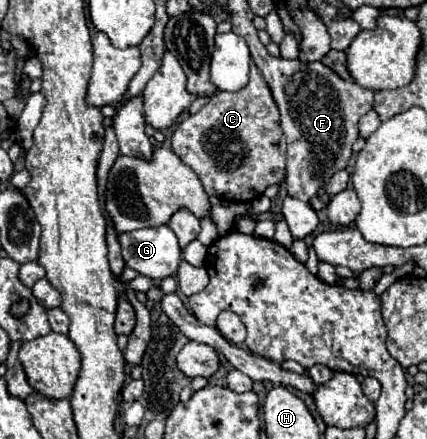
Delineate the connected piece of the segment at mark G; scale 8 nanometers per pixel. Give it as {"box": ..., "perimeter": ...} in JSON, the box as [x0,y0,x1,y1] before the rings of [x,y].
{"box":[118,225,182,281],"perimeter":[[[158,225],[158,227],[144,227],[128,233],[118,233],[120,249],[122,249],[122,259],[126,267],[134,269],[136,273],[152,279],[152,281],[162,281],[164,277],[172,277],[178,271],[178,265],[182,261],[182,249],[178,245],[178,237],[168,225]]]}

